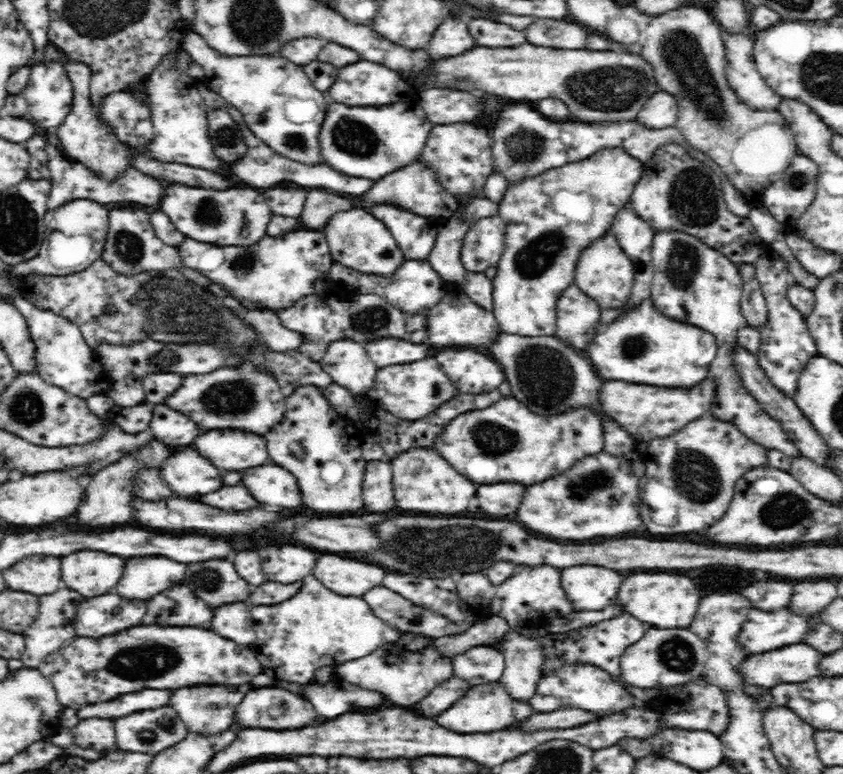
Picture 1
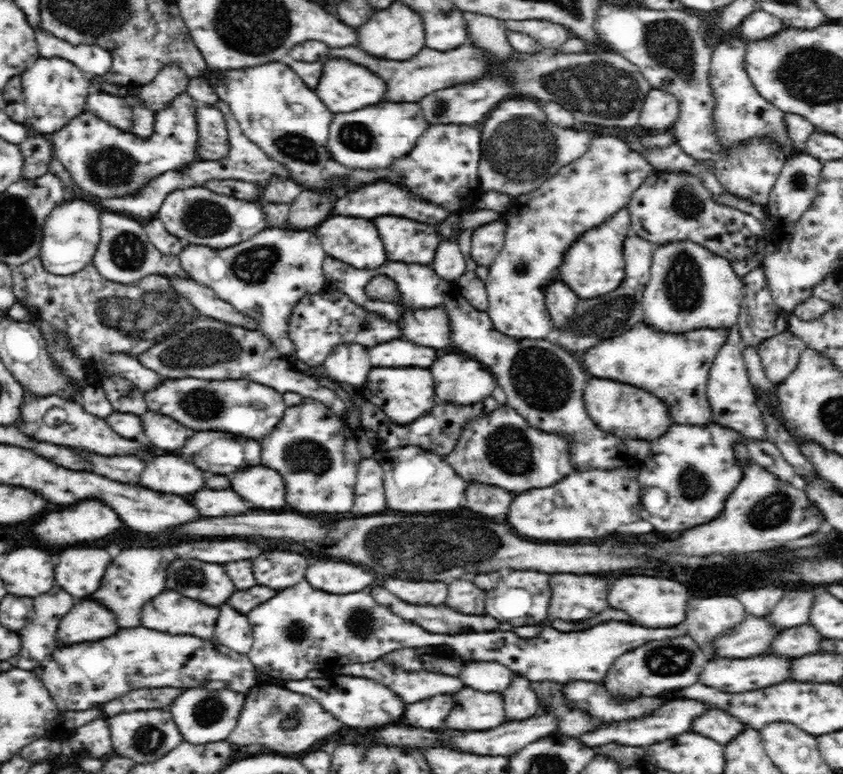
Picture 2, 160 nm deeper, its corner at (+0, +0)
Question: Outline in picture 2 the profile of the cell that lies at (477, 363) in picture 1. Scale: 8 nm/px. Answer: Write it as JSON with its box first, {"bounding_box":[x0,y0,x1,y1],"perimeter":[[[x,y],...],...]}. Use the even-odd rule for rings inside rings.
{"bounding_box":[430,351,496,406],"perimeter":[[[443,351],[444,356],[439,356],[434,364],[430,365],[430,370],[434,370],[434,382],[438,382],[437,402],[448,402],[458,406],[470,406],[490,397],[492,390],[496,389],[496,380],[490,372],[484,370],[481,362],[454,351]]]}

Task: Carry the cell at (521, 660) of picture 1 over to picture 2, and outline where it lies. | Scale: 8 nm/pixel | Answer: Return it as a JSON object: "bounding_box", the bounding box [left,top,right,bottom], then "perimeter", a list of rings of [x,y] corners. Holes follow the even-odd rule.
{"bounding_box":[504,676,538,720],"perimeter":[[[516,676],[510,688],[504,692],[504,706],[506,706],[506,720],[526,720],[538,712],[536,694],[530,690],[530,682],[526,678]]]}

